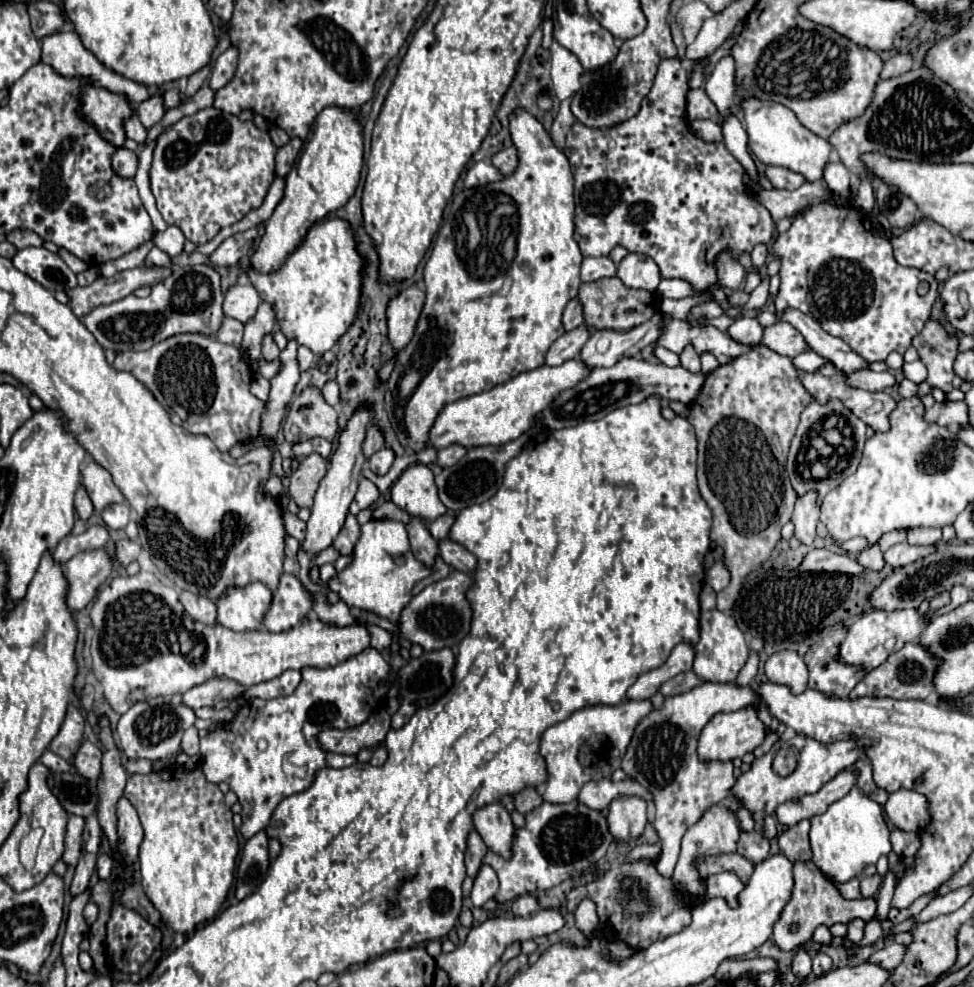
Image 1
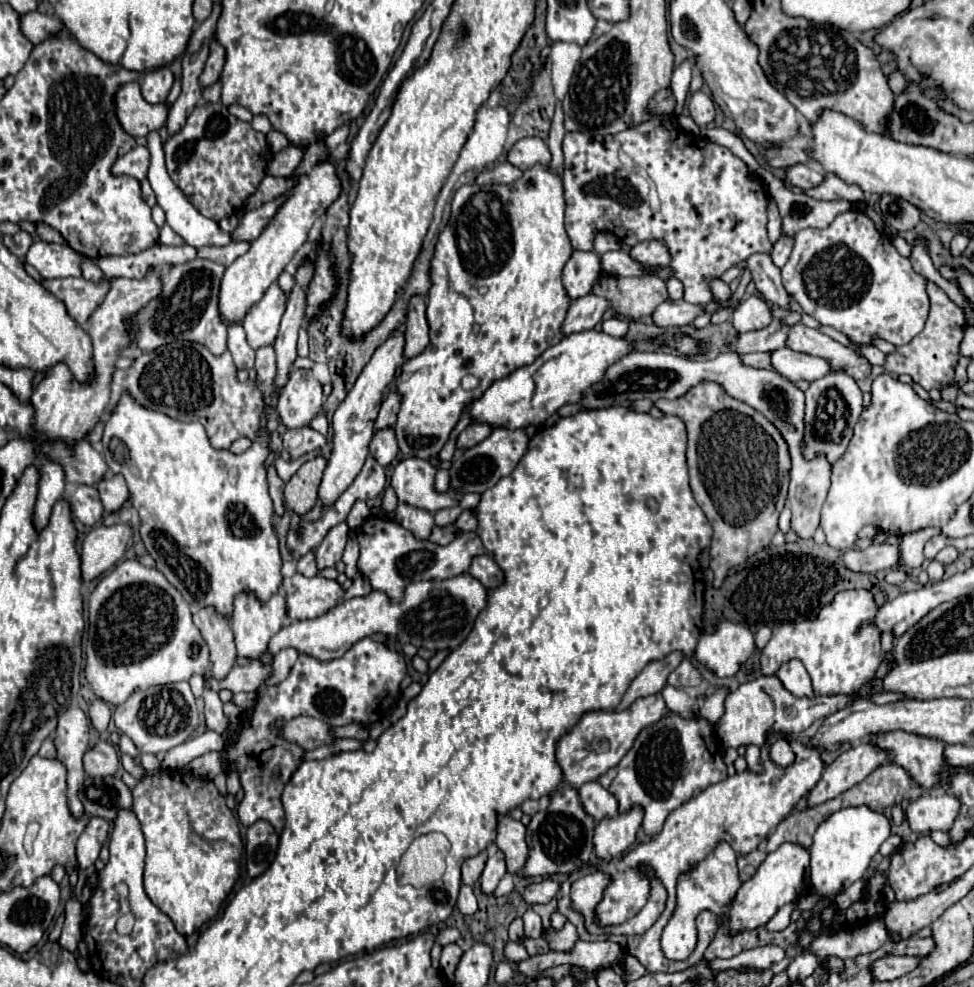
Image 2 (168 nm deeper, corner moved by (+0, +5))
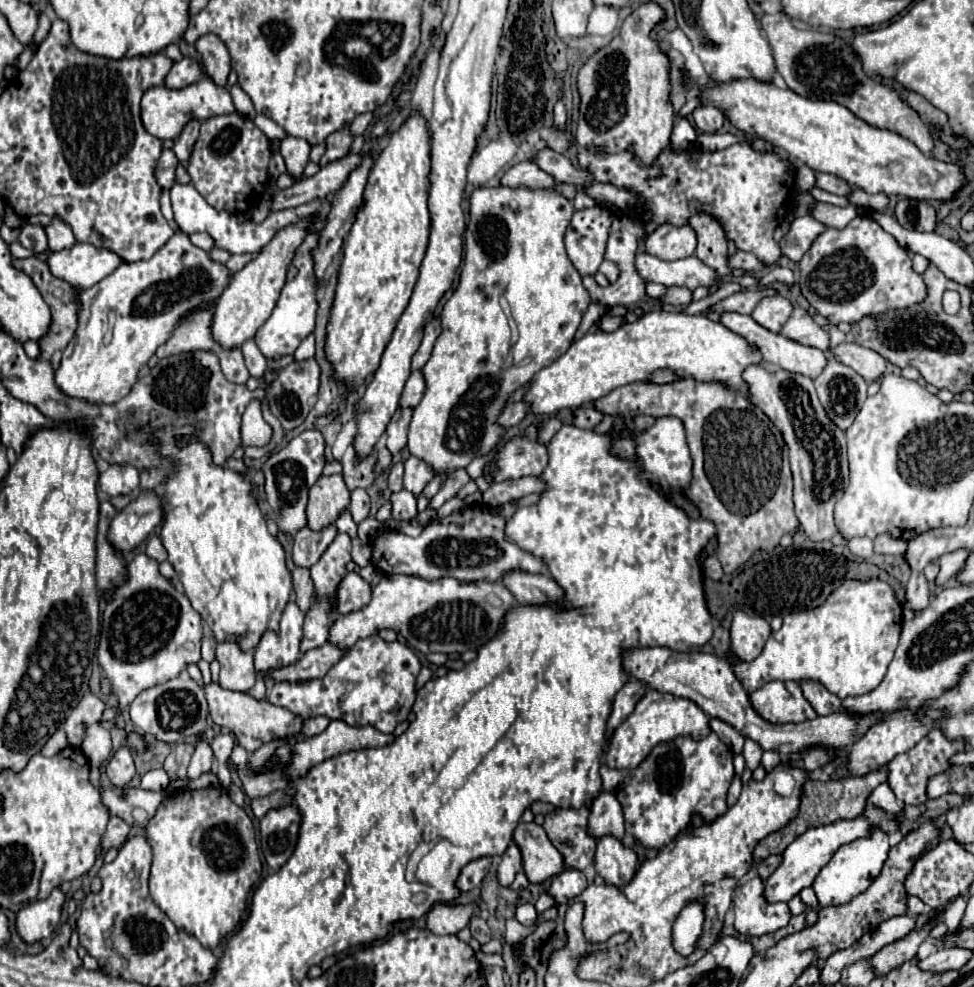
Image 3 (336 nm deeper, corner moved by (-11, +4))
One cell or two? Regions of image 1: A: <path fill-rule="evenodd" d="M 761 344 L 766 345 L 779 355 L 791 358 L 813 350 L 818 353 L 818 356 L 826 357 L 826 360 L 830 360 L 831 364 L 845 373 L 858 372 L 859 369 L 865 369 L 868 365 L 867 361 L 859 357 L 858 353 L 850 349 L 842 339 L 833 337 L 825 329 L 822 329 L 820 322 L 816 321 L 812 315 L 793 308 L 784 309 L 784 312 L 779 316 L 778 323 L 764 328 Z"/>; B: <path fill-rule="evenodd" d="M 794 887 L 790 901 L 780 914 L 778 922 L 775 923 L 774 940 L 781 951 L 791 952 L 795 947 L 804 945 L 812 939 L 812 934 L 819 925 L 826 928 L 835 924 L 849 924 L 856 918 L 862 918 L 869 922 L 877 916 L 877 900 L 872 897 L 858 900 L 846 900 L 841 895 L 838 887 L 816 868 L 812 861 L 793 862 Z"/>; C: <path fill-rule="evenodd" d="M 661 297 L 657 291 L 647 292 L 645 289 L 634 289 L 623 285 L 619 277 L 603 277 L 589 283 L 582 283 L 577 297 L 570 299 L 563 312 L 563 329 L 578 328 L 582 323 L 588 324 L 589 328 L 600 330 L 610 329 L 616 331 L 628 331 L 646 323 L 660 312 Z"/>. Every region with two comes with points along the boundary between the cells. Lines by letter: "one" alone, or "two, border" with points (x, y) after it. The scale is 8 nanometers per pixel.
A: two, border (779, 320), (788, 322), (803, 337), (811, 349)
B: one
C: two, border (577, 296), (582, 305), (582, 316), (585, 322)

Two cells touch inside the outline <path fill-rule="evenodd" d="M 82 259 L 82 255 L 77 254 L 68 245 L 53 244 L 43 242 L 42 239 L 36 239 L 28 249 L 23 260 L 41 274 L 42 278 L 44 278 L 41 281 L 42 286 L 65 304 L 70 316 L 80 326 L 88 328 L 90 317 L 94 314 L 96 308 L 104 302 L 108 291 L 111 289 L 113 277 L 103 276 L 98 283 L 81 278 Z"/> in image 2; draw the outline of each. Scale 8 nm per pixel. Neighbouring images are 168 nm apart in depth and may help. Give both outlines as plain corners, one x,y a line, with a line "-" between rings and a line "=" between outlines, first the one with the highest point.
36,239
24,256
24,262
34,267
46,280
81,277
82,255
68,245
=
105,276
98,283
81,277
41,281
46,290
65,304
70,316
85,328
88,328
90,317
96,308
104,302
112,283
113,277

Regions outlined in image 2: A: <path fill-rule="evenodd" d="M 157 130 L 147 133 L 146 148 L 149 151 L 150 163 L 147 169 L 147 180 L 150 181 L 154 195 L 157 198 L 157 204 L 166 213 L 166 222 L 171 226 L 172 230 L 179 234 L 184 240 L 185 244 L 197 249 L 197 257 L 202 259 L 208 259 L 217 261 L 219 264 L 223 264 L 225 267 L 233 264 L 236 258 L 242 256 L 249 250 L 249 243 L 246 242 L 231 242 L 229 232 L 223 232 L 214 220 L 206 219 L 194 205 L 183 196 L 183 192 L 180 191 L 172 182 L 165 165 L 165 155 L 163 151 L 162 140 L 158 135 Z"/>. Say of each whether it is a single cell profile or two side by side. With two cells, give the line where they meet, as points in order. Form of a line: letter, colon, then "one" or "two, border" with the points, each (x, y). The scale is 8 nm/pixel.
A: two, border (231, 242), (226, 245), (201, 245), (197, 249)

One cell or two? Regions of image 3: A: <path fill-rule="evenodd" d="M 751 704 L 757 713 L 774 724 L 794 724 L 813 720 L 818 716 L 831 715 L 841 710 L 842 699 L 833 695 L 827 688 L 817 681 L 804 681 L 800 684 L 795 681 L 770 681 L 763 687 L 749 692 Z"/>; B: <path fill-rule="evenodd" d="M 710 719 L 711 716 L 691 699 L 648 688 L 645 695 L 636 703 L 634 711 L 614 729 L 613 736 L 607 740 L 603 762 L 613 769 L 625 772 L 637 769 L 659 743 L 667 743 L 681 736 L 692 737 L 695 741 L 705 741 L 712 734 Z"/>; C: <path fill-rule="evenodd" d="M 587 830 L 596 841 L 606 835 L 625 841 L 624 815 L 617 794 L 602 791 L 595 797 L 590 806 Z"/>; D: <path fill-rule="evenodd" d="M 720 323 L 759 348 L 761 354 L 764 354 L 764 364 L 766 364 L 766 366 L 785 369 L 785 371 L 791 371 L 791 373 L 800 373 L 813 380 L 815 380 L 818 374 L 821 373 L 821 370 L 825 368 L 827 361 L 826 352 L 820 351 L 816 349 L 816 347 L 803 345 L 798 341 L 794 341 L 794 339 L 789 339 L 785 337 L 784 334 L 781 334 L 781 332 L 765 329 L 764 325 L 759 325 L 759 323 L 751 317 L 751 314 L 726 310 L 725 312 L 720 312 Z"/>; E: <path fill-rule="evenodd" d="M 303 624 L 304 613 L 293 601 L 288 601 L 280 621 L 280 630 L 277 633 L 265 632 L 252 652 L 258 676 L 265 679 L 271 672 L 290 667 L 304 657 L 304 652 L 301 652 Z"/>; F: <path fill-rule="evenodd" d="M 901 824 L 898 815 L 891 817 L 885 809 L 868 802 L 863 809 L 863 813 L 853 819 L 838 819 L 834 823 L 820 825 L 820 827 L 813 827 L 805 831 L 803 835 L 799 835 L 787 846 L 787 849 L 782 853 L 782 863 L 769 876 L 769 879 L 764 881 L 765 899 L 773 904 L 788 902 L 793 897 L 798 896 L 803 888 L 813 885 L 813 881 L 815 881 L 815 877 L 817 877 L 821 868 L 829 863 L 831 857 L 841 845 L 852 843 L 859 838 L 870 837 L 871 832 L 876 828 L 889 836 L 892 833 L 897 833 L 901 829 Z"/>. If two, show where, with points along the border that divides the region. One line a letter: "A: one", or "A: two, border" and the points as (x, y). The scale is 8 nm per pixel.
A: two, border (800, 684), (804, 698), (818, 715)
B: one
C: one
D: one
E: one
F: one

